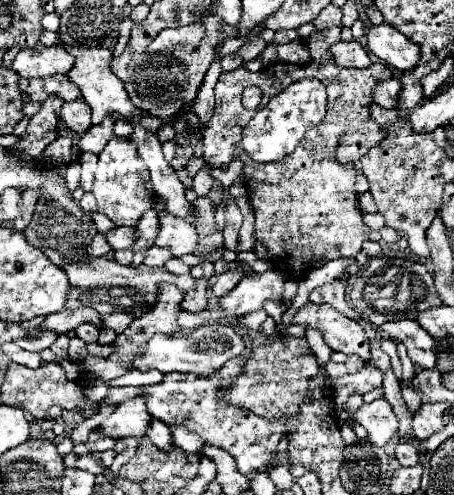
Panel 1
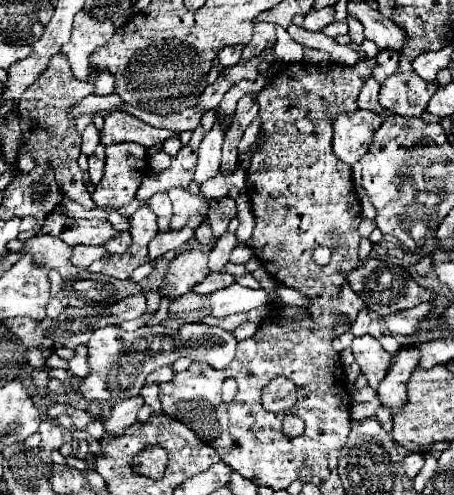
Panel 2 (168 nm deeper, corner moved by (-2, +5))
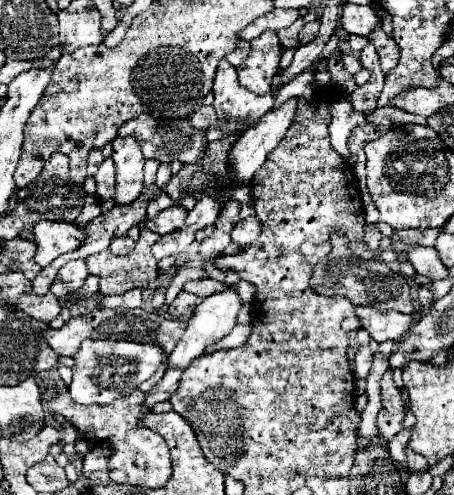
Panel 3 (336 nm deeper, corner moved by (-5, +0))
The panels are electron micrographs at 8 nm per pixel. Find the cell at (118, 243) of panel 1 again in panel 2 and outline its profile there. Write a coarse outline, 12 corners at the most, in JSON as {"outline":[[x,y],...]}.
{"outline":[[99,219],[69,221],[67,245],[103,245],[119,231]]}

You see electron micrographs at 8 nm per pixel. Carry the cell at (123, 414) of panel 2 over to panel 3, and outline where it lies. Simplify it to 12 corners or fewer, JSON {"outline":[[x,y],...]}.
{"outline":[[168,368],[164,378],[148,392],[152,408],[176,392],[182,370]]}

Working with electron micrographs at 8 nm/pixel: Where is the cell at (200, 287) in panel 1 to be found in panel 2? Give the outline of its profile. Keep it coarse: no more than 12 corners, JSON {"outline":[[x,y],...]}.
{"outline":[[233,233],[219,237],[209,255],[209,275],[227,265],[237,245]]}

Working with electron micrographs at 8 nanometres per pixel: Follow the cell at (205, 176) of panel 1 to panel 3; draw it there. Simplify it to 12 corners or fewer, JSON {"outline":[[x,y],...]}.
{"outline":[[224,58],[214,78],[218,120],[254,124],[274,106],[282,78],[272,92],[252,96]]}

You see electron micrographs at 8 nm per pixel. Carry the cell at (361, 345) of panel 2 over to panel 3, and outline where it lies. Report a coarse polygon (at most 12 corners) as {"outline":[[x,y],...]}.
{"outline":[[392,372],[382,376],[376,426],[390,442],[404,426],[406,408]]}

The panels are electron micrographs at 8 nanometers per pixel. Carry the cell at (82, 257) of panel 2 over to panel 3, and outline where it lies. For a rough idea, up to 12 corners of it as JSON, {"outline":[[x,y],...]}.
{"outline":[[70,260],[58,272],[50,292],[58,300],[84,284],[84,260]]}

